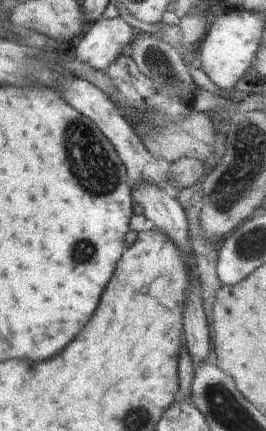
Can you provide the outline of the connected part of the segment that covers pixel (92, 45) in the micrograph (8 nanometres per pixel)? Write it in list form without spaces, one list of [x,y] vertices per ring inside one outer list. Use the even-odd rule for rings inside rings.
[[[103,17],[96,22],[90,23],[83,35],[74,42],[72,45],[73,53],[82,63],[105,72],[120,55],[123,55],[124,47],[132,43],[132,39],[136,37],[136,34],[137,30],[129,26],[124,19],[120,17],[115,19]]]

